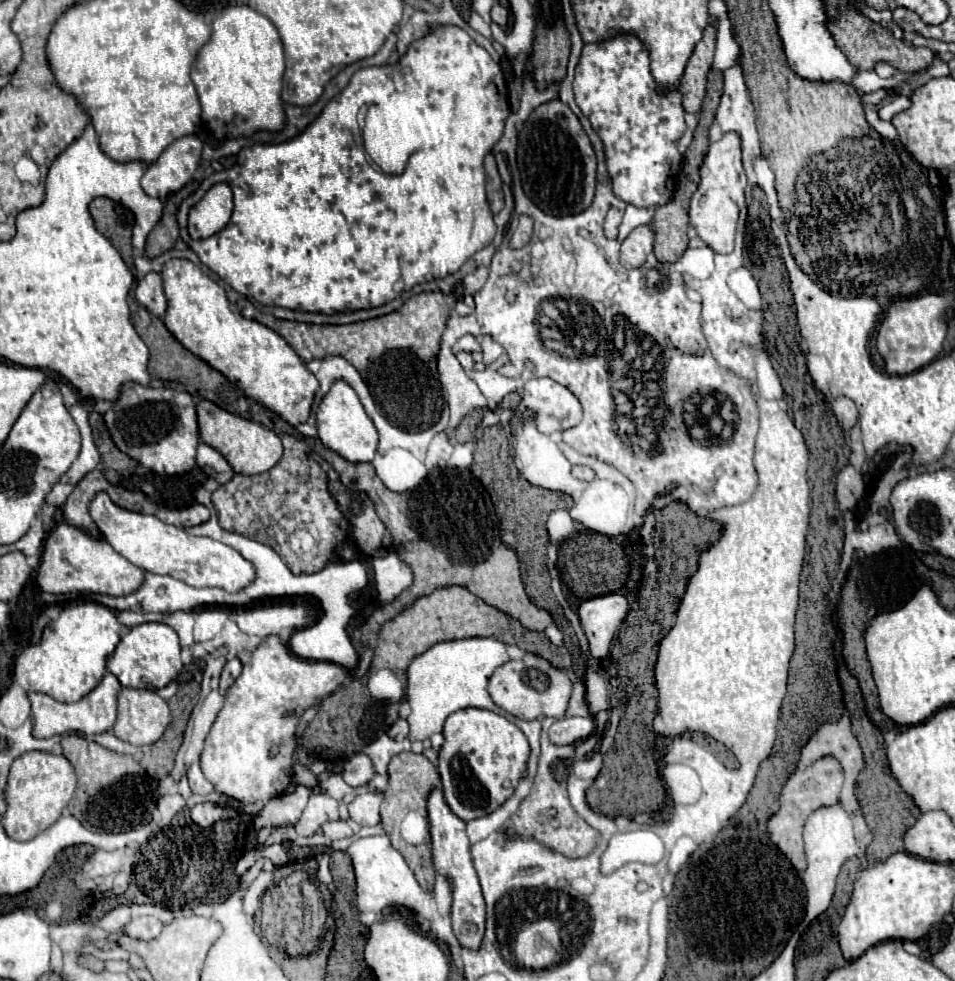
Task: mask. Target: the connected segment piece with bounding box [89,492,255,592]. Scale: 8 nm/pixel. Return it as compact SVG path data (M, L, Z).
M99 492L89 502L89 514L93 522L97 524L103 538L131 564L139 566L141 570L153 572L153 574L167 574L177 580L187 582L189 586L219 586L227 592L237 592L245 586L249 586L255 578L255 570L251 562L247 562L243 556L239 556L233 548L213 540L213 538L201 538L193 536L181 528L175 528L171 524L161 522L157 516L131 512L121 506L117 506L107 492Z

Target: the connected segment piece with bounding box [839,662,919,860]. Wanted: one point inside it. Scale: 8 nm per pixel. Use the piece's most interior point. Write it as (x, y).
(889, 811)

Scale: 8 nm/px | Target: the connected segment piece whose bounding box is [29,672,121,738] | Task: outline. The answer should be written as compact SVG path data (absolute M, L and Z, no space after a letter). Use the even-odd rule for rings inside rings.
M107 672L99 686L91 690L87 696L83 696L79 702L65 704L57 702L47 694L31 692L29 702L31 702L31 714L33 714L33 736L35 738L51 738L51 736L61 736L69 732L77 732L83 736L95 736L101 732L107 732L117 716L117 692L121 690L119 680Z

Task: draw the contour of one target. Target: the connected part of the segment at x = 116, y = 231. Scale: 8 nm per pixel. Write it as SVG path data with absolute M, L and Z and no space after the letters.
M95 198L89 206L89 212L95 220L97 230L111 240L111 244L121 252L123 260L133 268L133 254L131 254L133 214L131 210L123 208L121 204L109 198Z

